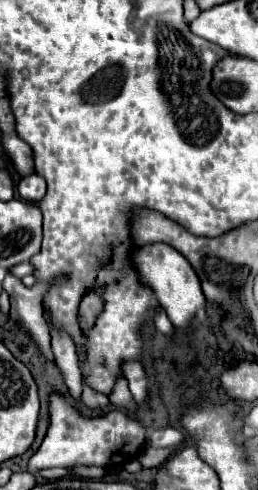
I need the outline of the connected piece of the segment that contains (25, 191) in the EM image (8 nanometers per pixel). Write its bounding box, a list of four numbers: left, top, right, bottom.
[16,173,46,205]

